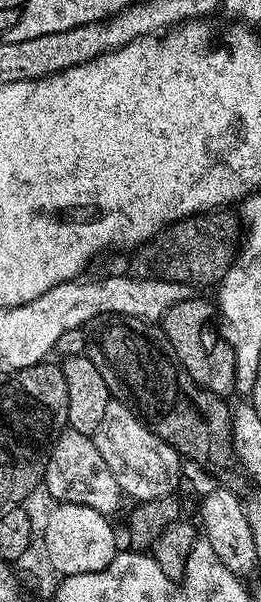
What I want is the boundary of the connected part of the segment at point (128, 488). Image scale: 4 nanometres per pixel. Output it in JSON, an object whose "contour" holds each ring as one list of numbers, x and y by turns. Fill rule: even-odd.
{"contour":[[116,398,109,399,94,439,102,462,110,466,110,474,114,474,114,482,118,482,125,497,133,496,133,501,143,502,175,493,177,480,182,475,181,469,176,469,177,453,165,440,155,436,127,404]]}

